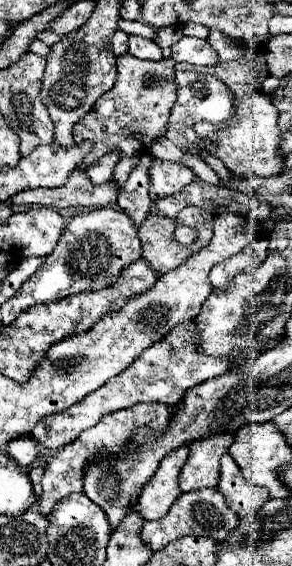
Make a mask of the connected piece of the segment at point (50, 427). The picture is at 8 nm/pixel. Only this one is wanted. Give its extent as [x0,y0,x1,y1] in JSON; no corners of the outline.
[29,321,227,449]

